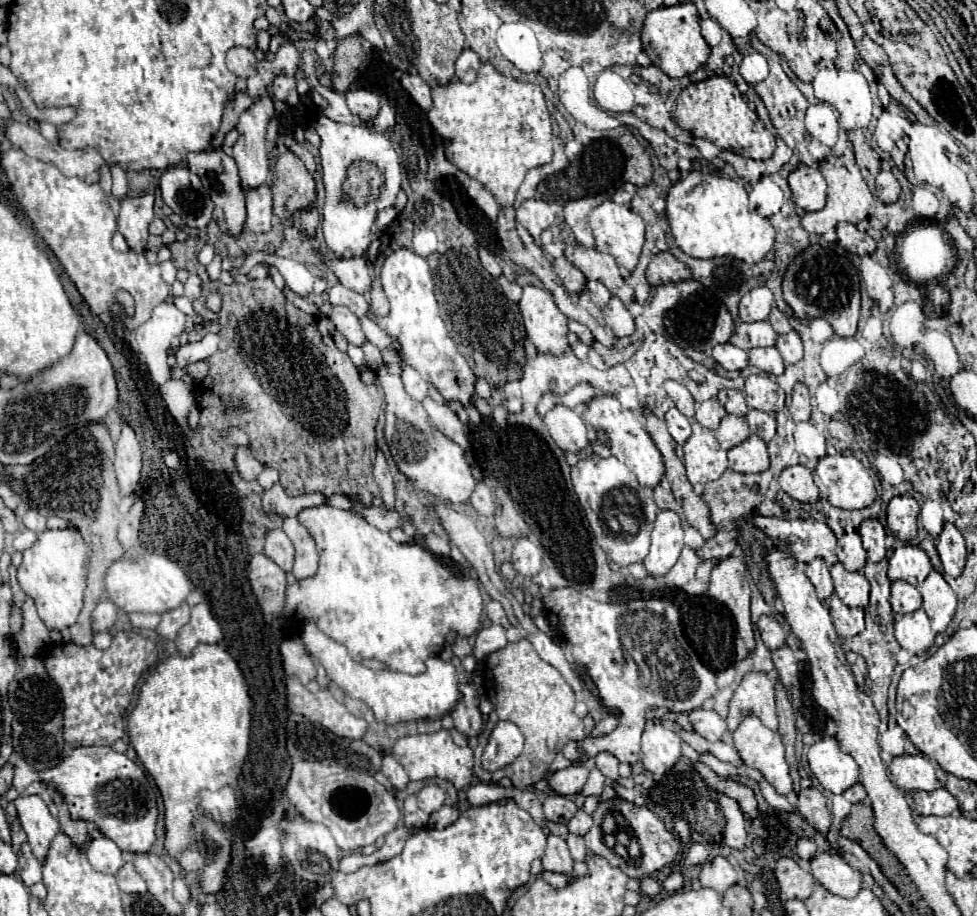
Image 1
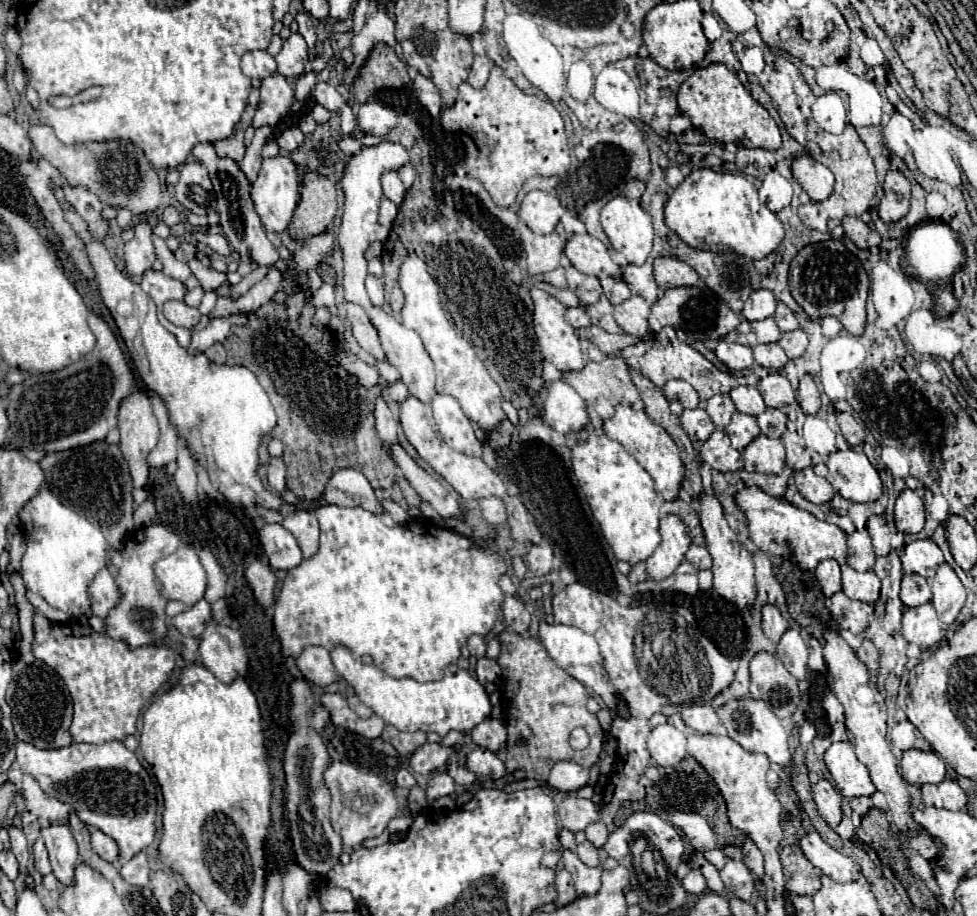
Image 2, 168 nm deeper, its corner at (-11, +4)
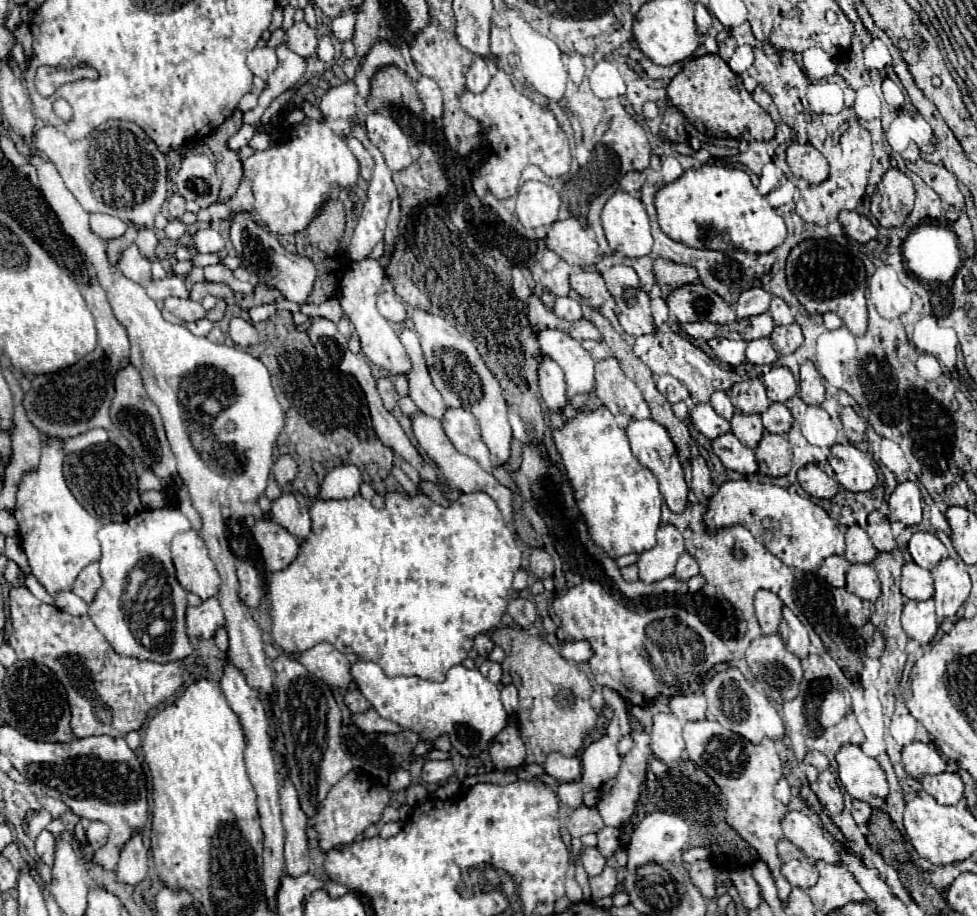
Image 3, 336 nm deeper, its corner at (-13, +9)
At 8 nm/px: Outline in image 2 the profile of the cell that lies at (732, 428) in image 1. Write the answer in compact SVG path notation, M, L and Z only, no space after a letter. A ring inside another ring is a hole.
M736 411L736 413L732 415L730 425L726 427L726 433L730 435L732 447L738 449L738 451L742 451L742 449L760 433L760 427L756 425L756 417Z

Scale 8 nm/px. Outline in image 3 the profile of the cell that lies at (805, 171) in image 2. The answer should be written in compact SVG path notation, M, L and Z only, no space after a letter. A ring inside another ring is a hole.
M792 142L786 150L786 158L792 174L796 178L804 178L808 184L820 184L828 176L826 158L808 142Z

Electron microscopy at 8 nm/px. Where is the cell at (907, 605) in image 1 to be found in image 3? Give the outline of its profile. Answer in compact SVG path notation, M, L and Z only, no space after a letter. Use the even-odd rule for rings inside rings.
M916 562L904 564L900 588L908 600L928 600L934 596L934 580L930 572L920 568Z

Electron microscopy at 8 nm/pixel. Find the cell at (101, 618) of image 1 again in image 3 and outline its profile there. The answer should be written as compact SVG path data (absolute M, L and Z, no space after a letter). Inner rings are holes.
M92 562L92 564L88 564L88 566L76 576L74 586L72 586L72 592L74 592L76 596L80 596L82 600L90 602L90 600L94 598L94 592L100 588L100 584L102 584L102 578L98 576L98 564Z

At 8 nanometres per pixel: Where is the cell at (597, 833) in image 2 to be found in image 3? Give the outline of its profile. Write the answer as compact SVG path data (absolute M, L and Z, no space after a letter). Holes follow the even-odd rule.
M606 826L602 832L598 832L598 850L604 858L614 856L614 852L620 848L620 830Z

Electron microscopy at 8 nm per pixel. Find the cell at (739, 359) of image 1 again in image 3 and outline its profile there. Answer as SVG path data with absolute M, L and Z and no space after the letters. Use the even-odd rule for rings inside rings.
M712 338L708 342L708 346L712 348L714 356L728 366L738 366L746 360L744 350L746 350L746 342L744 340L728 340L728 338Z

